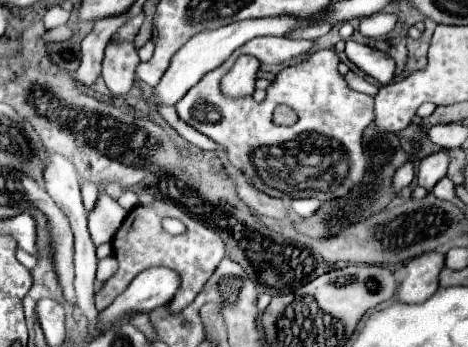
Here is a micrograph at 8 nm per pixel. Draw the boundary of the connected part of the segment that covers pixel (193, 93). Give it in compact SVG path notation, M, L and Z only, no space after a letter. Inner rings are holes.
M284 37L252 39L250 43L238 47L220 67L206 73L176 103L180 119L222 145L224 159L228 159L240 173L244 173L258 191L270 197L314 197L320 201L338 199L354 185L358 185L366 171L362 135L374 120L374 98L348 89L344 77L338 73L338 55L334 51L324 49L310 53L300 65L292 65L280 71L276 83L268 87L266 101L262 103L256 103L252 97L232 101L220 93L218 83L222 75L230 71L232 63L240 55L252 55L262 65L280 65L290 57L308 53L310 49L312 41L290 41ZM280 103L286 103L298 113L300 119L296 125L274 125L272 113ZM288 141L290 153L276 153L276 149ZM260 149L264 149L264 153L260 153Z

